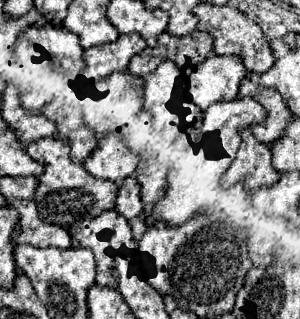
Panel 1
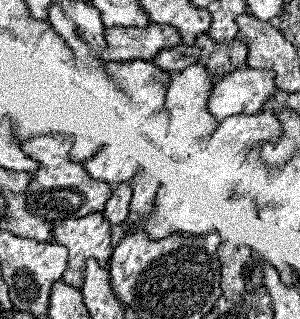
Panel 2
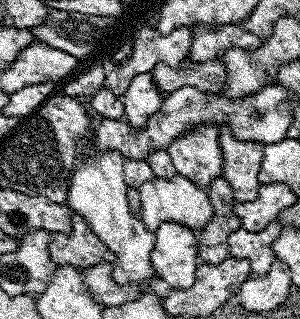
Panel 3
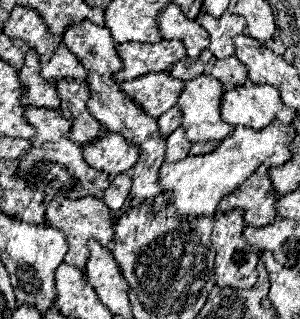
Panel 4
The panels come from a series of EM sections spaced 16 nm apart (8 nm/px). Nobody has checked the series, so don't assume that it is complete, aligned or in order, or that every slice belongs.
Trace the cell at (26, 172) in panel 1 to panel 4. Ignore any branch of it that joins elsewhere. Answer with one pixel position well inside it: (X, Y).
(4, 92)

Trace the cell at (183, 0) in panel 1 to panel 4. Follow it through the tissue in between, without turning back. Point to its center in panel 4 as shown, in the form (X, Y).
(222, 31)

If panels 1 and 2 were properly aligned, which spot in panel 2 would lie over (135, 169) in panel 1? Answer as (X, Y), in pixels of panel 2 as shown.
(132, 175)

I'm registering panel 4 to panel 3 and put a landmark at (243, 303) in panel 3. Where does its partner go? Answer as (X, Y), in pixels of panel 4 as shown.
(269, 34)

